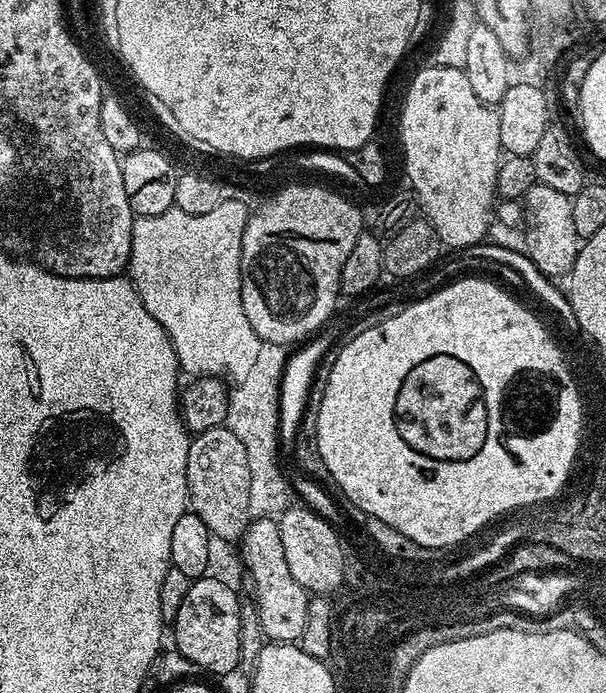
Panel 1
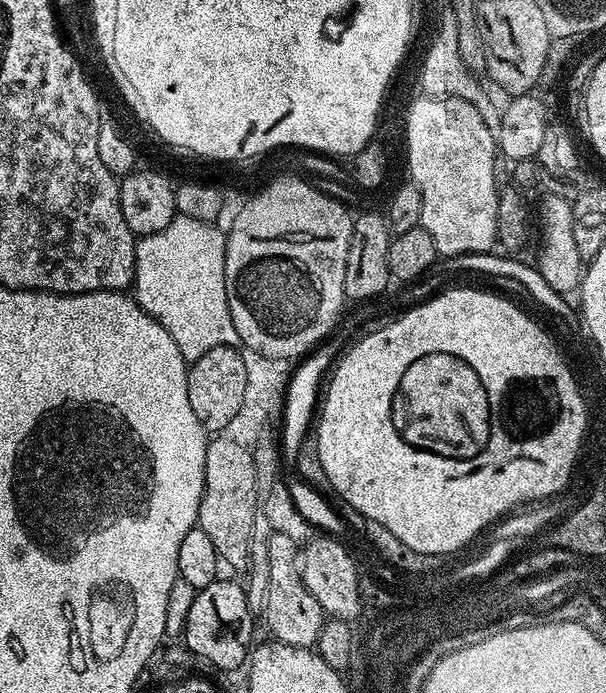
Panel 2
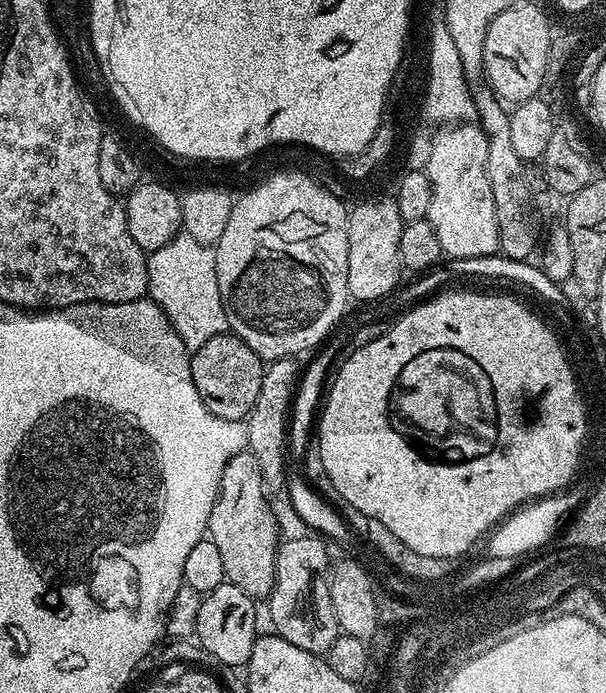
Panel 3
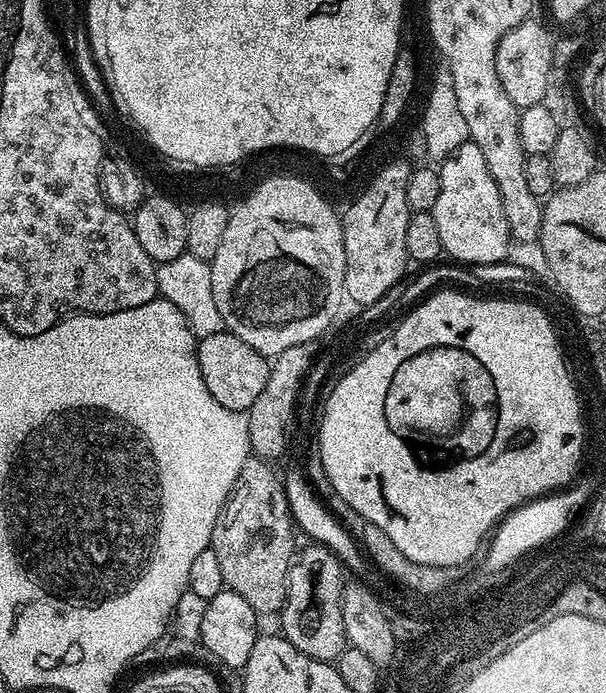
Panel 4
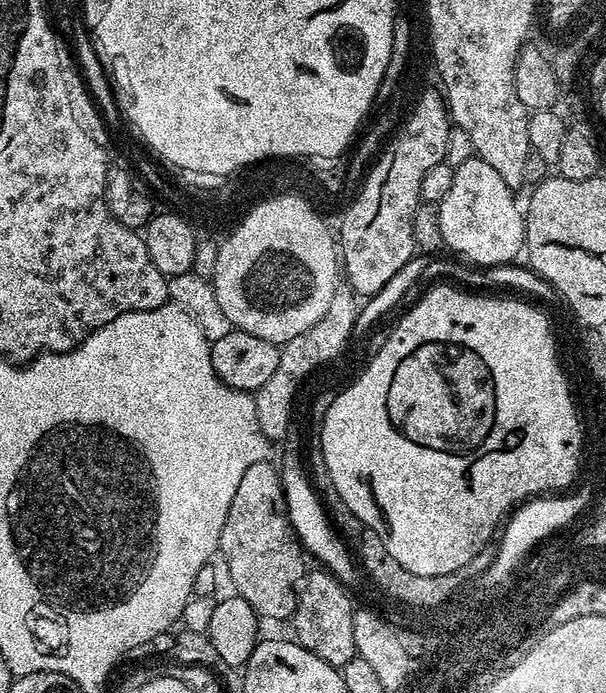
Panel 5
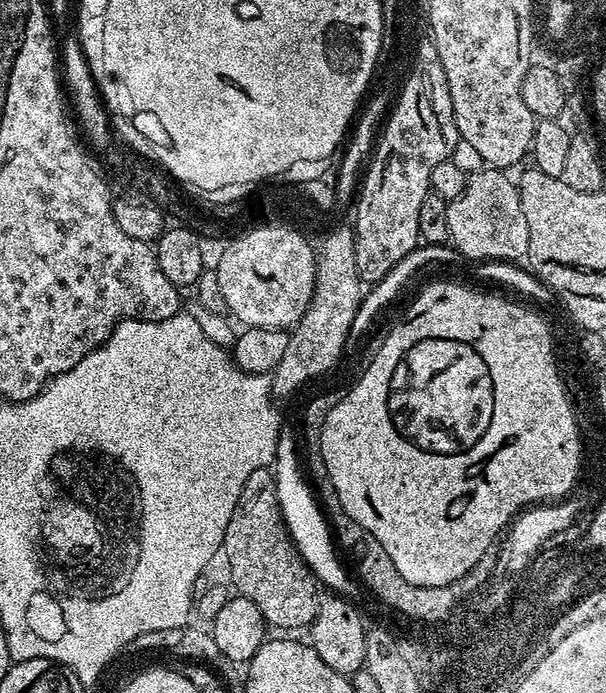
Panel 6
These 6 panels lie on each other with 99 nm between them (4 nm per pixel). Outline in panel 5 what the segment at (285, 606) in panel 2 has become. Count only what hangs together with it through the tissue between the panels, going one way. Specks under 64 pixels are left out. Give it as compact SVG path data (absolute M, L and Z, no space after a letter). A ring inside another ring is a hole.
M327 570L309 571L305 575L296 597L296 610L290 625L296 633L294 639L310 654L318 654L322 662L337 670L344 668L357 656L354 646L354 603L348 597L349 589Z

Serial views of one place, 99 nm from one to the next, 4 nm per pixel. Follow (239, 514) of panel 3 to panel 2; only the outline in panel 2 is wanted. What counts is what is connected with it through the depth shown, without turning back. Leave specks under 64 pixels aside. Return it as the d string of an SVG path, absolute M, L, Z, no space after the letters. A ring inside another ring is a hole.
M227 434L209 439L204 467L204 493L200 499L198 527L210 534L214 550L221 561L232 568L248 564L248 543L252 540L252 511L257 511L256 481L258 475L250 448L232 441Z

